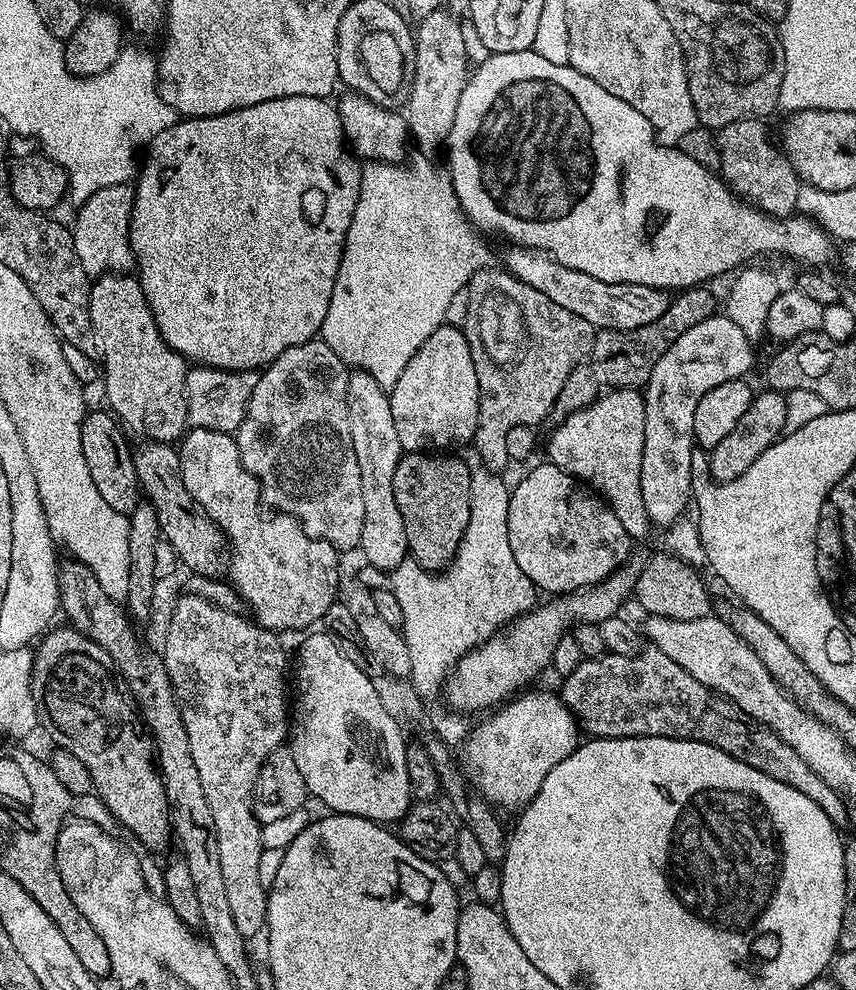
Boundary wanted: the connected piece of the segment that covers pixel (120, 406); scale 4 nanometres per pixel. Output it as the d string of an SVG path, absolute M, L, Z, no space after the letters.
M100 274L100 277L95 277L92 280L92 289L90 290L90 326L94 326L94 334L96 335L96 345L100 348L99 359L104 360L104 392L108 395L107 407L111 409L117 420L133 437L144 436L148 442L176 442L185 435L186 429L189 427L188 415L186 414L186 374L189 370L189 365L186 363L183 356L177 354L169 344L162 338L162 334L156 325L154 314L150 310L150 306L144 297L144 291L140 285L139 279L132 274Z

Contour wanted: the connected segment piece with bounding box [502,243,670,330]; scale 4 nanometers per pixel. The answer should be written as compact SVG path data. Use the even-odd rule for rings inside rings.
M509 243L508 249L502 252L502 264L513 276L517 276L526 286L534 286L534 290L542 290L550 302L558 302L570 314L578 314L578 318L586 318L592 327L599 330L638 330L638 326L646 326L666 314L670 296L663 288L642 286L641 284L619 284L618 282L602 282L602 278L590 278L590 274L582 274L582 270L570 270L570 266L562 266L546 252L537 248L524 248L521 244Z

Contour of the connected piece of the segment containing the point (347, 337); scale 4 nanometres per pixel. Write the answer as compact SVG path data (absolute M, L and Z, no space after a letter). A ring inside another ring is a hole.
M368 162L361 167L360 193L358 202L354 206L354 218L350 222L344 239L344 256L338 266L334 294L330 294L330 306L326 310L326 318L318 333L319 339L324 340L326 346L330 346L330 350L334 350L334 354L338 354L338 358L344 365L349 369L370 374L370 378L374 378L374 382L378 382L378 386L382 386L385 390L390 390L395 386L398 378L402 378L402 370L406 370L406 362L410 362L410 358L414 358L414 354L418 354L422 342L426 342L426 338L430 338L430 334L434 334L434 330L438 330L440 325L445 323L446 306L450 306L454 294L467 289L474 273L483 268L493 267L498 260L497 253L495 256L480 241L481 233L477 231L472 221L465 217L456 192L452 188L451 179L439 180L438 177L432 176L432 168L428 164L416 164L413 168L404 167L403 163L382 164L379 162Z

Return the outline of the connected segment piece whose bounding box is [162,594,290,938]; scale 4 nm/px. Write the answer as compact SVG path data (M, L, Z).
M184 594L184 597L172 608L172 617L168 620L168 629L164 632L164 652L162 659L166 670L170 674L172 689L176 695L176 701L180 707L180 717L182 726L186 728L186 738L190 744L190 758L194 758L194 767L198 769L198 778L202 782L202 791L206 794L206 803L210 806L210 815L214 818L214 834L218 838L218 855L222 861L222 879L226 886L228 904L234 923L238 926L238 934L244 937L259 937L265 931L268 919L266 910L268 909L268 888L266 887L266 876L260 873L260 863L264 860L264 836L262 825L257 820L252 809L252 797L256 791L256 780L260 777L260 768L268 761L268 756L274 749L281 747L285 743L290 732L290 696L284 693L284 667L289 667L290 656L284 653L284 648L280 645L281 637L277 633L268 631L267 628L260 627L247 615L232 613L228 609L223 609L204 597Z

